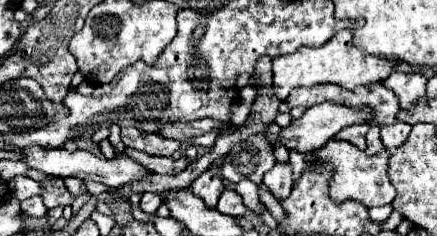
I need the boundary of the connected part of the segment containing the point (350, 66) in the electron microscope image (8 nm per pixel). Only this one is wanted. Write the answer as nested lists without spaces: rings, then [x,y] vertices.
[[[350,29],[340,31],[338,35],[334,35],[334,39],[318,49],[310,49],[310,47],[300,47],[298,51],[290,53],[290,55],[280,55],[272,59],[272,69],[274,69],[274,95],[278,99],[286,99],[286,95],[294,89],[294,87],[310,87],[316,83],[336,83],[342,85],[346,89],[354,89],[358,85],[366,85],[366,83],[376,83],[386,79],[390,73],[394,73],[398,69],[398,59],[378,59],[378,55],[366,55],[360,49],[354,47],[352,43],[352,33]]]

